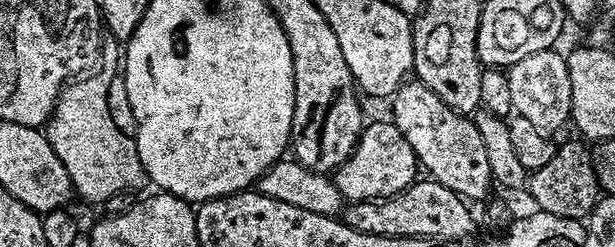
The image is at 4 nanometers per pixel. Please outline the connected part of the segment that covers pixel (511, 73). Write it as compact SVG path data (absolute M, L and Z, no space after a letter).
M552 48L522 55L510 65L507 72L512 109L546 132L554 132L566 120L568 123L571 116L572 83L566 57L562 51L557 51Z

